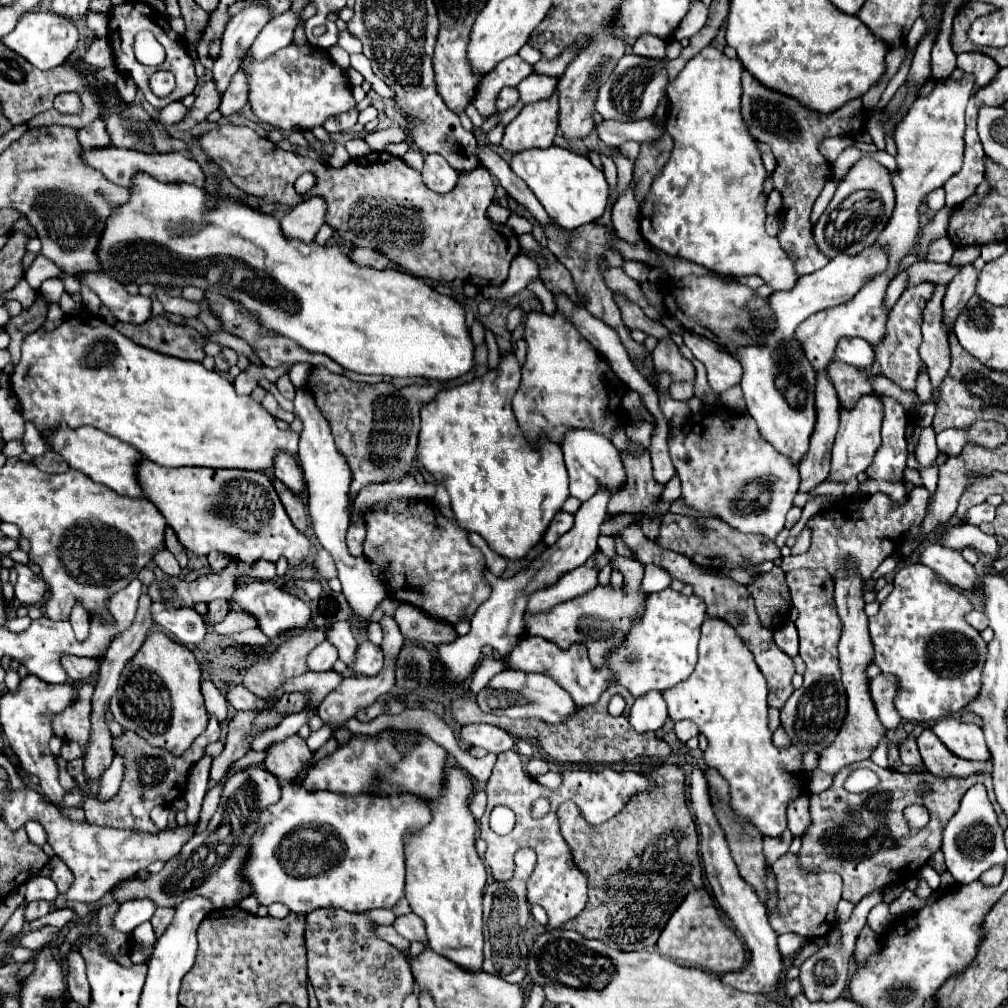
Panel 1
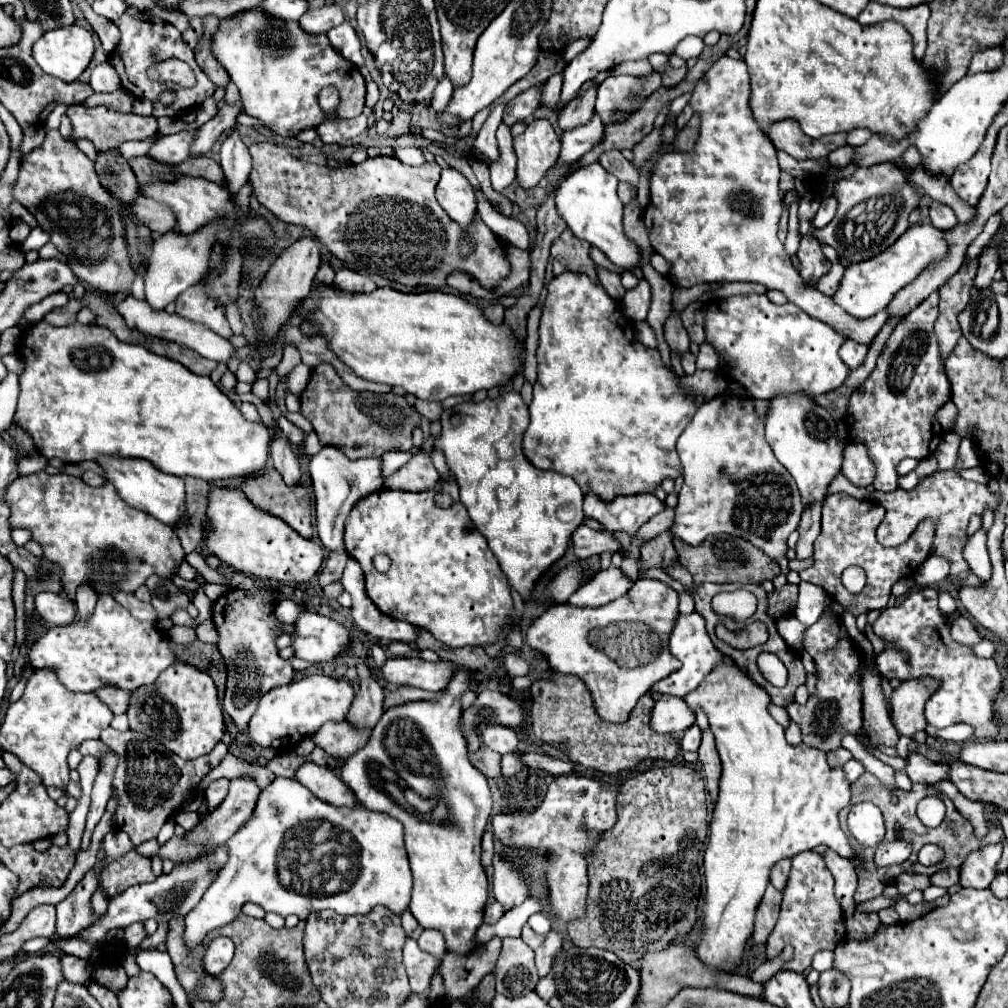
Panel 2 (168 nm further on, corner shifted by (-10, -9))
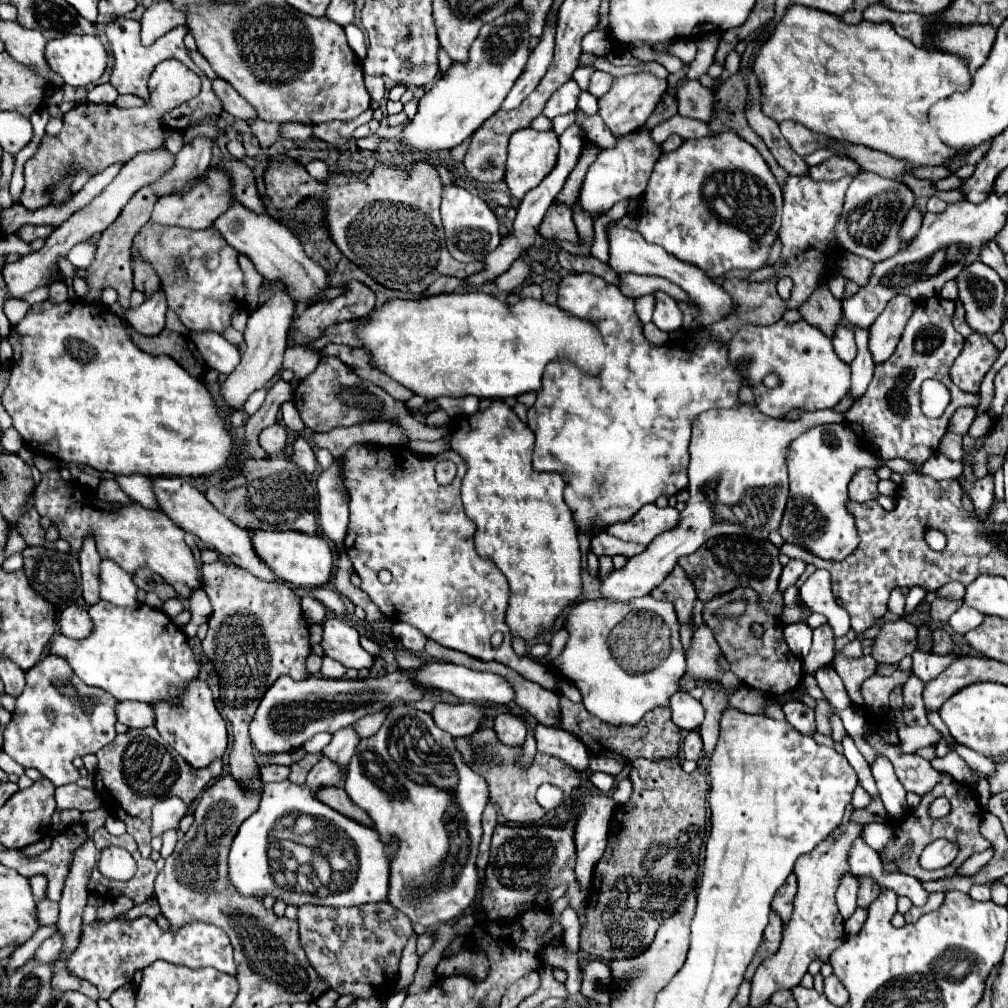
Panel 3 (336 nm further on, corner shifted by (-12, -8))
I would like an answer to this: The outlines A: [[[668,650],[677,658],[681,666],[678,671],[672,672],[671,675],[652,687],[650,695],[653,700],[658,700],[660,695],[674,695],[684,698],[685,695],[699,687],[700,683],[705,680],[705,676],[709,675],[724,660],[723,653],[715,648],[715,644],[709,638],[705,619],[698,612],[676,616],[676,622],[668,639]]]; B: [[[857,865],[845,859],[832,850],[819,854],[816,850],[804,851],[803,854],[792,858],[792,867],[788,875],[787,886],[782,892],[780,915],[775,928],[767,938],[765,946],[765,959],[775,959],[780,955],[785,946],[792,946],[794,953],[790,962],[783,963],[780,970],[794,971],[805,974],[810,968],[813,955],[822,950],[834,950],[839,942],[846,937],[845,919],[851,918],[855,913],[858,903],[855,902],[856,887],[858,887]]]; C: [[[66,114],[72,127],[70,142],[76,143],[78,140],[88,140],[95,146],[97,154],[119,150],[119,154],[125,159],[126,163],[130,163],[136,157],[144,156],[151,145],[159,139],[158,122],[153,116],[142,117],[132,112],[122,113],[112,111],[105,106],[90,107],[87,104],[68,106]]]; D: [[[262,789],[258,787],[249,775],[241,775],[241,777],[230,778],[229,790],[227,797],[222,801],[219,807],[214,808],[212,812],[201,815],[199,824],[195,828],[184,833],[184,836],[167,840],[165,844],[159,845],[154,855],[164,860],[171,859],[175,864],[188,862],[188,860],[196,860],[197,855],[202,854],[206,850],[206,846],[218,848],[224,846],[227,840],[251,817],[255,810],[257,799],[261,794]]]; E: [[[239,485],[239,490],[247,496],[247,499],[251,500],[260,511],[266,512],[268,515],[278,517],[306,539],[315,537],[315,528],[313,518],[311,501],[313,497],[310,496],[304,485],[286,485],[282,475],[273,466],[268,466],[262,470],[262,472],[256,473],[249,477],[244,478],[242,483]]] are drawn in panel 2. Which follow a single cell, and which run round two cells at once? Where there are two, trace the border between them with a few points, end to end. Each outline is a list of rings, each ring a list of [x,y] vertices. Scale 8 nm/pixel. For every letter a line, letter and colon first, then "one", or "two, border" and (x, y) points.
A: one
B: two, border (822, 854), (821, 856), (833, 877), (834, 896), (845, 918)
C: two, border (158, 135), (143, 140), (127, 140), (118, 149)
D: one
E: one

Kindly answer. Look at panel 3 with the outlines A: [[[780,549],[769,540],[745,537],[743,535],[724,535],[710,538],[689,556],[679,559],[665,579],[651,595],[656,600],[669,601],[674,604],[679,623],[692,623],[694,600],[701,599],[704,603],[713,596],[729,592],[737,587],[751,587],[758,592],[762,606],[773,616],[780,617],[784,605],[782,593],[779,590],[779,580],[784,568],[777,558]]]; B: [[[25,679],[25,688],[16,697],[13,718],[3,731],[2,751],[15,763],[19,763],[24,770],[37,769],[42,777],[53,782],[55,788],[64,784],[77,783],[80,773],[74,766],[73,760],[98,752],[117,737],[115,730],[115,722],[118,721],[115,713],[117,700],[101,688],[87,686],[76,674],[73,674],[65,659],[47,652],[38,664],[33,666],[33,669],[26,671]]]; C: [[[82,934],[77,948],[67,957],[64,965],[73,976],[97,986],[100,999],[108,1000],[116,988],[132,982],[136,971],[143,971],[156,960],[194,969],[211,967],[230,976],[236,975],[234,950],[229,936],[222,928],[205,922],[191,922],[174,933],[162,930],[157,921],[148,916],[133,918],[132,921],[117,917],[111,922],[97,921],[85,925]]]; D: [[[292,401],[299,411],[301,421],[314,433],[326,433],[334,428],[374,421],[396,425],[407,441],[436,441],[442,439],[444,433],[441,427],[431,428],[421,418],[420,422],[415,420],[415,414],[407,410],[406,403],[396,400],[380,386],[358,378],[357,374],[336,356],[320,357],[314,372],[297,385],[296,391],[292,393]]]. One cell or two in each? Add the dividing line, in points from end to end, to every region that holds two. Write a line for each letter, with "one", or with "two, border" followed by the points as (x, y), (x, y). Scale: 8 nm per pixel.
A: two, border (678, 564), (690, 579), (697, 597)
B: one
C: one
D: one

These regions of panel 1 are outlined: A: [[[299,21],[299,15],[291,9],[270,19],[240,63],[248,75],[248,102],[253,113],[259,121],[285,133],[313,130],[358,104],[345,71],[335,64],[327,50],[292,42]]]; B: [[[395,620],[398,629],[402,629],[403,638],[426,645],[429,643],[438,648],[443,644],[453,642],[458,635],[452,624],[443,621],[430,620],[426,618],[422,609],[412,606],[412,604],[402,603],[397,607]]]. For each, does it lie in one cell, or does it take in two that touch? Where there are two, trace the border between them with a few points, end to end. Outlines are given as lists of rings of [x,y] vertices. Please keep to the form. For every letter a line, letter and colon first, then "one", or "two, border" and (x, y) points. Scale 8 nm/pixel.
A: two, border (292, 43), (279, 48), (262, 60), (256, 60), (249, 53), (250, 51)
B: one

